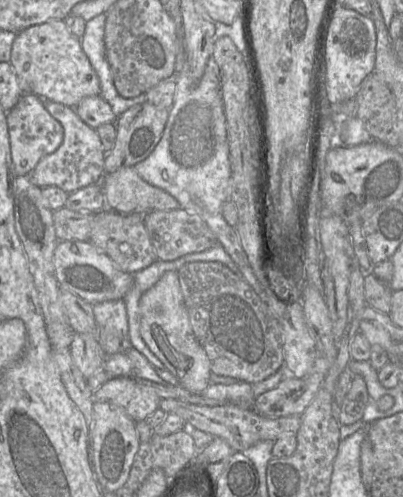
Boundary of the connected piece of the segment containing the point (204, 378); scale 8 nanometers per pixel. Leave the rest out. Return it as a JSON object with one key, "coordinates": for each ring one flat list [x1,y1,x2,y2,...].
{"coordinates":[[166,272,141,296,140,334,149,349,178,380,180,386,193,394,202,394,210,384,210,361,193,332,177,272]]}

